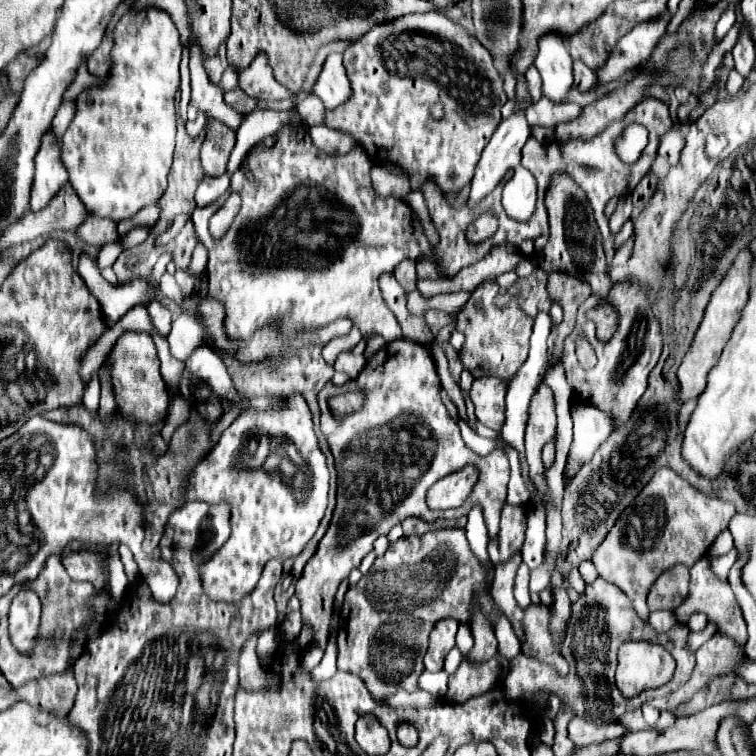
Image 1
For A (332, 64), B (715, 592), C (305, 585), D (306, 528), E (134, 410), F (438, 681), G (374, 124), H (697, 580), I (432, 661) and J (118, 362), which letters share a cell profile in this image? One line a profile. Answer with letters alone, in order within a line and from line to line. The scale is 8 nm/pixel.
A
B H
C
D
E J
F
G
I

